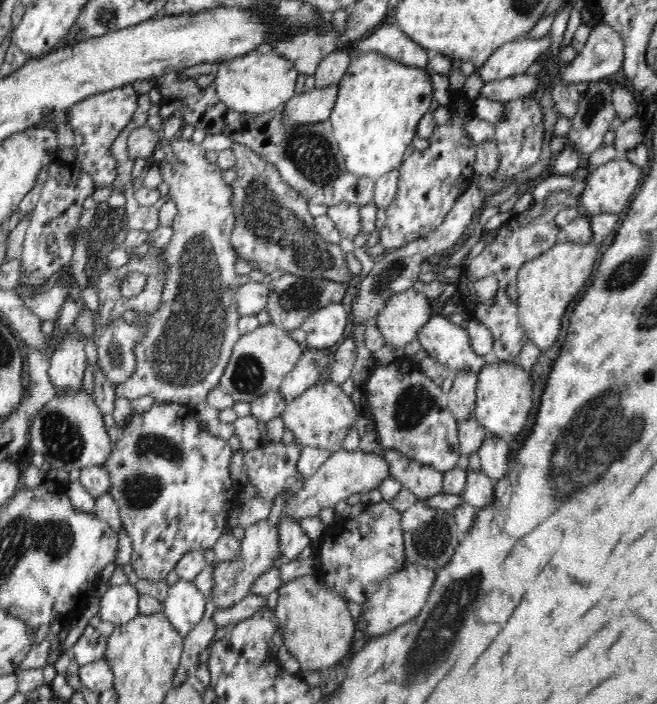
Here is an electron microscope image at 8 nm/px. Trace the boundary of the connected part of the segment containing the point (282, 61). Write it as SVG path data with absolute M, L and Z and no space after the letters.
M268 48L250 50L244 56L224 60L214 76L213 86L216 94L228 108L236 113L263 115L282 108L294 95L298 69L294 63Z

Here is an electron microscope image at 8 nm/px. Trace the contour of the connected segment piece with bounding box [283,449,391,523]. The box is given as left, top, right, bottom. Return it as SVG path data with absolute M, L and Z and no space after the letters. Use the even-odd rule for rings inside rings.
M340 449L331 453L328 460L316 470L316 474L304 480L304 486L292 494L290 500L286 500L283 514L292 517L294 521L301 522L303 518L318 515L323 508L335 508L340 500L345 500L352 494L366 494L382 484L390 476L390 465L385 457L375 453L366 453L361 449L346 451Z

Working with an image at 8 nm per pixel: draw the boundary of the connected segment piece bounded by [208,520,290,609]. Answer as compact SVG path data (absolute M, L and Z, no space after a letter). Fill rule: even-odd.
M258 520L250 526L244 528L244 538L241 541L240 552L234 560L230 562L215 562L214 570L214 588L212 594L208 598L210 607L213 609L225 609L231 604L242 600L244 596L248 596L251 592L252 583L259 574L269 571L270 569L278 569L274 566L277 559L280 565L290 562L281 554L279 550L279 536L277 536L277 528L279 522L275 525L270 525L267 520Z

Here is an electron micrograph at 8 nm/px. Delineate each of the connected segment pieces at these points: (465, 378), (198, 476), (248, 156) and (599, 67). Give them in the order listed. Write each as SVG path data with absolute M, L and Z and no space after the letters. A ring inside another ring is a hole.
M460 370L456 372L450 391L446 394L449 409L457 422L468 420L474 415L476 404L477 374Z
M161 403L154 404L148 412L133 413L129 423L123 429L122 440L117 444L112 443L111 453L109 454L107 464L107 471L111 480L111 487L109 493L113 496L113 499L118 503L119 515L123 526L126 529L126 533L132 539L132 558L130 563L133 570L136 572L139 578L145 578L148 580L159 581L166 579L169 572L175 569L177 562L187 552L193 550L204 551L206 548L213 548L216 540L222 536L222 531L227 528L227 518L232 511L232 506L235 506L234 502L230 502L230 488L234 486L234 481L230 477L230 458L232 458L232 450L228 441L222 438L216 438L210 432L202 429L202 426L196 420L195 409L193 406L180 405L178 403Z
M235 142L231 149L236 158L236 165L233 169L238 177L231 184L232 211L234 211L235 220L230 245L236 251L237 258L256 260L262 274L270 274L273 270L281 268L284 272L299 277L330 279L336 283L349 282L351 273L348 270L345 255L340 250L339 244L329 246L316 231L315 220L309 213L308 198L303 198L284 182L276 166L272 165L269 160L261 158L261 155L250 147Z
M600 22L588 35L583 49L569 62L560 62L559 78L564 82L605 80L623 67L623 40L614 29Z

